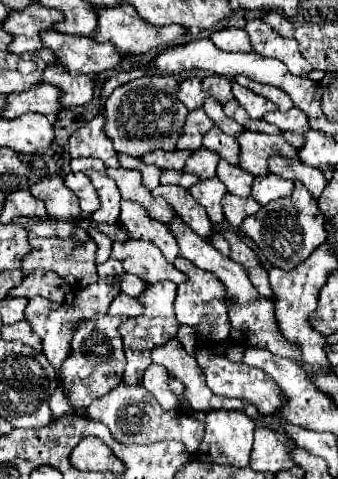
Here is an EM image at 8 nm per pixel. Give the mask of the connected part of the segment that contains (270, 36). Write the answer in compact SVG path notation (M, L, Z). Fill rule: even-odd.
M262 19L250 21L246 25L246 33L250 35L252 47L262 57L274 57L288 65L288 69L296 75L306 75L310 71L310 65L302 59L302 53L298 49L298 43L294 39L280 37L274 29L270 29L268 23Z

